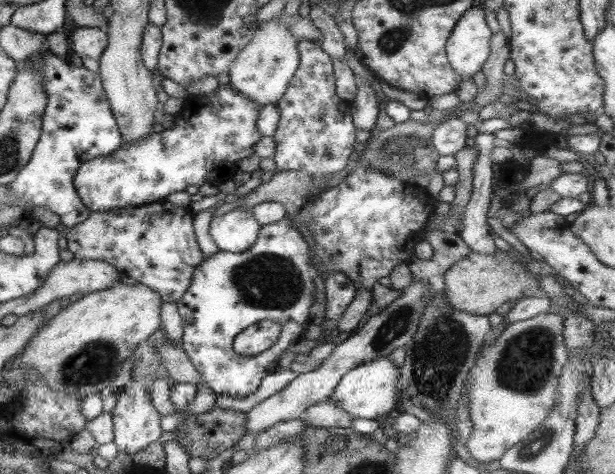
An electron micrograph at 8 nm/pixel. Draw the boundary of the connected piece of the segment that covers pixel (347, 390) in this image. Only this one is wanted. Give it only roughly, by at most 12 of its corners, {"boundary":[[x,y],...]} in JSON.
{"boundary":[[387,356],[358,364],[328,400],[375,420],[400,405],[400,367]]}

